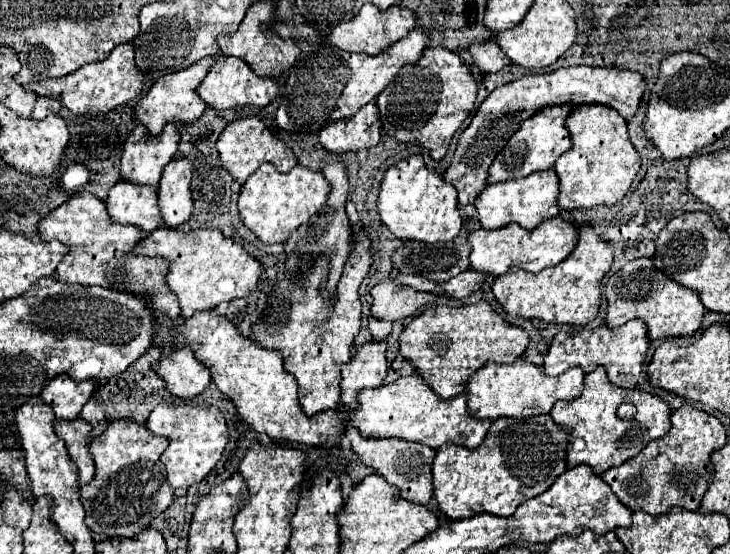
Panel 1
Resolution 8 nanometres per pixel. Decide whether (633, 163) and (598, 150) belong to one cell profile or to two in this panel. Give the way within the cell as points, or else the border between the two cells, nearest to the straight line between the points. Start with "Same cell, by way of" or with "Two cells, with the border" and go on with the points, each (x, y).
Same cell, by way of (616, 159)

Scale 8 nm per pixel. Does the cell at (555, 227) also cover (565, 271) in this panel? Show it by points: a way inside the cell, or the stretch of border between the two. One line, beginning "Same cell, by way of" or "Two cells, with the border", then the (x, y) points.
Two cells, with the border (510, 272), (525, 270), (526, 272), (536, 273), (544, 270), (544, 268), (557, 266), (560, 262), (566, 260), (578, 245), (579, 227)

